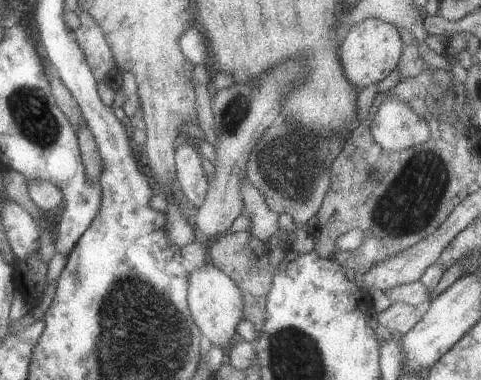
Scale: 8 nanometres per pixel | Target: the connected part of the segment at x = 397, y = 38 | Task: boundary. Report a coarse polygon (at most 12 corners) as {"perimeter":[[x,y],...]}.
{"perimeter":[[380,19],[355,24],[339,59],[360,91],[399,68],[398,26]]}

